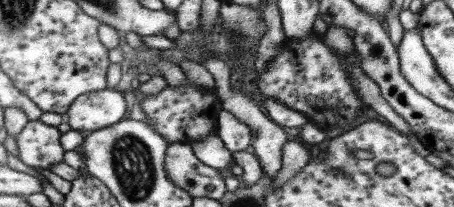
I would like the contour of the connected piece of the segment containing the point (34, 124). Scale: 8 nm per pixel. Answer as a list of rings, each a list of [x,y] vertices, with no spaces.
[[[39,120],[27,121],[26,126],[16,135],[16,148],[18,148],[18,159],[28,167],[40,167],[50,169],[50,165],[61,162],[64,151],[59,143],[60,134],[57,127],[49,127]]]

